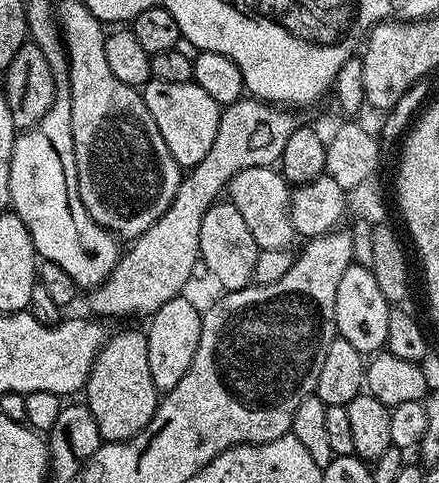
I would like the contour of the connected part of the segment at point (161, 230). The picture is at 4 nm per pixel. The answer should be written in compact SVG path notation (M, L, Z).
M243 99L225 106L220 115L220 127L216 131L216 140L213 141L212 147L208 150L208 155L200 159L198 165L193 166L183 176L180 187L164 215L148 227L140 236L133 238L130 250L123 252L118 258L116 267L100 283L97 289L89 290L90 297L89 312L95 318L107 319L106 317L130 317L133 313L146 313L153 315L164 303L168 303L173 297L179 296L190 276L199 268L200 258L200 223L202 216L210 210L211 205L215 204L218 192L225 190L240 171L248 171L248 167L264 167L265 165L273 166L281 159L281 153L287 146L288 137L300 125L299 119L293 117L289 108L281 105L272 105L269 101L259 101L257 99Z

